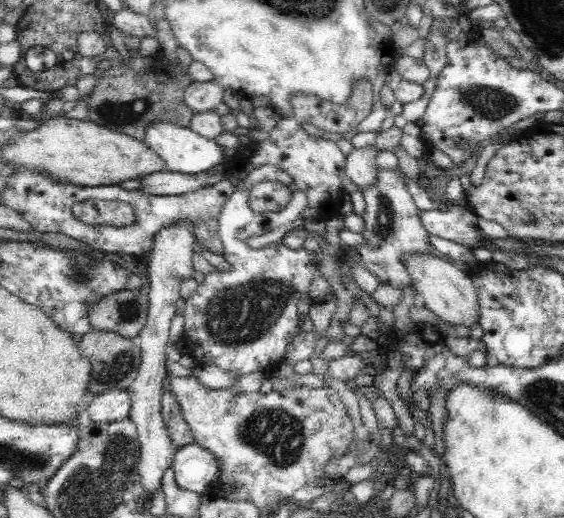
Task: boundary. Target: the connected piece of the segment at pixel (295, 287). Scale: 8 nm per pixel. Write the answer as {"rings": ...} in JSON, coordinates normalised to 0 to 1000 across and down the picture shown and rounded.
{"rings":[[[468,319],[450,326],[440,342],[424,353],[415,376],[397,396],[387,423],[387,452],[395,469],[395,496],[411,512],[411,523],[379,523],[362,535],[344,573],[330,579],[326,604],[326,639],[323,660],[328,674],[342,689],[349,707],[379,703],[397,716],[440,724],[447,716],[480,720],[502,701],[507,666],[532,641],[528,622],[530,579],[548,569],[550,552],[560,537],[573,535],[567,525],[567,492],[551,488],[539,479],[518,483],[502,471],[480,471],[466,481],[445,481],[433,465],[422,465],[422,419],[450,419],[443,402],[443,373],[450,357],[466,353],[465,346],[518,346],[502,330],[486,326],[482,319]]]}

